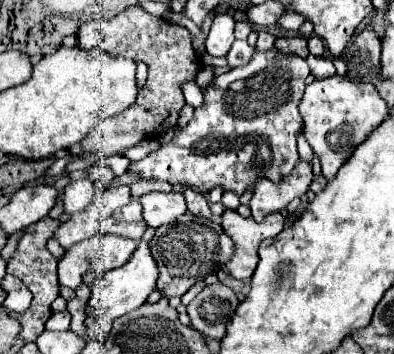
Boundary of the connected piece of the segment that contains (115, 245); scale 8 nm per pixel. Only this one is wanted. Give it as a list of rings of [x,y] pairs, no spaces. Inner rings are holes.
[[[97,234],[89,240],[83,240],[59,258],[59,284],[77,290],[83,282],[83,274],[91,268],[95,260],[103,264],[111,264],[111,268],[123,266],[133,250],[137,248],[137,240],[129,240],[113,234]]]

